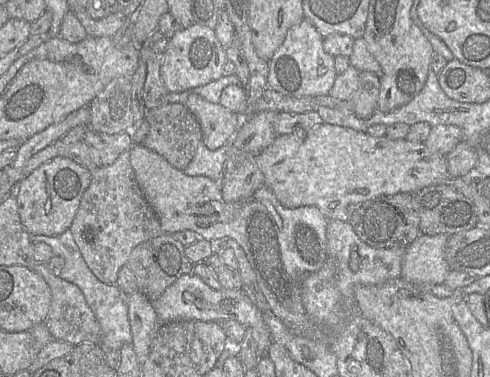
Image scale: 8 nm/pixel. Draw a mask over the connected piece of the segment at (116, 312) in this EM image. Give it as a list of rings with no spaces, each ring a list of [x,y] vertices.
[[[70,230],[65,231],[59,236],[44,236],[32,235],[32,242],[43,242],[48,244],[54,256],[61,256],[65,260],[63,269],[60,272],[60,277],[70,283],[78,286],[83,292],[87,304],[95,314],[101,330],[102,337],[100,346],[104,350],[118,351],[125,345],[132,345],[132,333],[128,318],[127,303],[121,297],[121,290],[116,285],[107,285],[101,282],[87,266],[77,244],[74,241]]]

